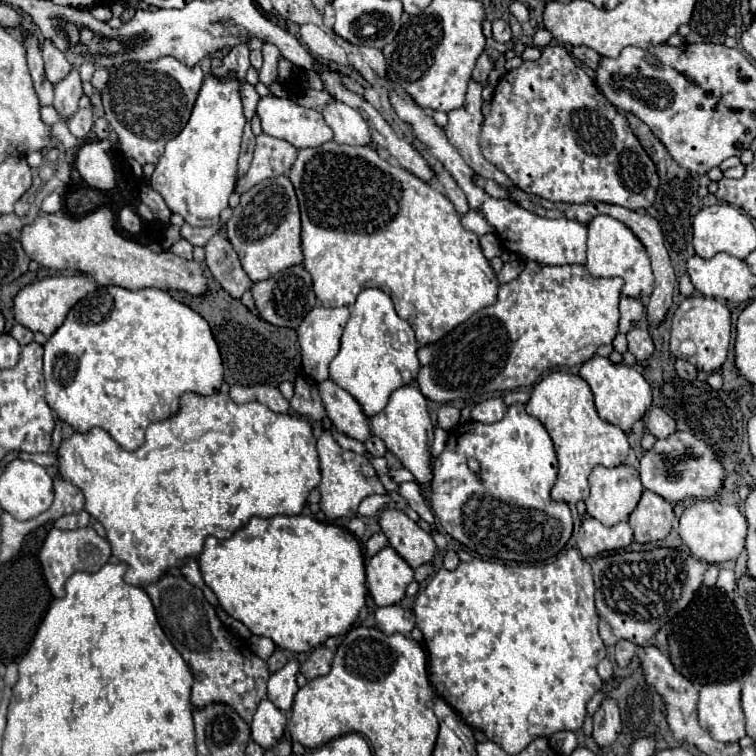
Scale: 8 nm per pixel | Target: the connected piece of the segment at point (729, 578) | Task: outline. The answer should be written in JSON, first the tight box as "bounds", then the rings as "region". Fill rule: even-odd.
{"bounds":[717,567,735,593],"region":[[[721,567],[719,569],[719,579],[717,579],[717,587],[725,593],[735,589],[735,573],[731,567]]]}

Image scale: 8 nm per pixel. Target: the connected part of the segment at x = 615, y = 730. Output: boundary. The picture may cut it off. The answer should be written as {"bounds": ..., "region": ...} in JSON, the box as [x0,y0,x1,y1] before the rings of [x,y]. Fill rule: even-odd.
{"bounds":[593,697,621,745],"region":[[[605,697],[597,713],[593,715],[593,739],[597,745],[611,745],[621,733],[621,713],[613,697]]]}

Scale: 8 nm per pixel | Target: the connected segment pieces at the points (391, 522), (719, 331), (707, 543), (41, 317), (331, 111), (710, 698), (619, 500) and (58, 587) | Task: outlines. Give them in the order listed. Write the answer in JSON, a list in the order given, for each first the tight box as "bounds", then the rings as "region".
[{"bounds":[379,509,437,569],"region":[[[383,509],[379,527],[389,545],[407,561],[411,569],[417,569],[433,559],[437,551],[433,537],[427,531],[419,529],[419,525],[411,521],[403,511]]]},{"bounds":[671,297,731,373],"region":[[[687,297],[671,319],[671,353],[693,363],[699,371],[715,373],[723,367],[731,343],[731,311],[715,297]]]},{"bounds":[679,501,747,565],"region":[[[697,501],[687,507],[679,519],[679,535],[695,559],[715,565],[733,565],[743,553],[747,537],[747,521],[735,505],[719,501]]]},{"bounds":[15,275,97,337],"region":[[[59,275],[59,277],[45,277],[33,285],[23,287],[17,297],[15,297],[15,321],[21,323],[23,327],[31,329],[33,333],[41,331],[43,335],[51,337],[57,327],[61,327],[61,323],[65,321],[65,315],[73,309],[75,303],[79,303],[85,295],[93,293],[97,289],[95,279],[87,277],[87,275]]]},{"bounds":[323,101,373,145],"region":[[[331,101],[323,109],[325,123],[333,129],[335,143],[341,145],[373,145],[365,119],[341,101]]]},{"bounds":[699,681,745,743],"region":[[[737,681],[713,683],[701,687],[699,723],[713,739],[733,743],[745,737],[745,721],[741,711],[741,685]]]},{"bounds":[585,465,643,525],"region":[[[599,465],[591,471],[589,485],[591,485],[591,495],[585,501],[587,515],[605,523],[605,525],[617,525],[621,521],[627,521],[629,515],[633,513],[633,509],[637,507],[641,493],[643,493],[639,473],[637,473],[637,469],[633,469],[629,465],[619,465],[619,467],[613,467],[613,469]]]},{"bounds":[39,527,111,599],"region":[[[53,527],[39,553],[45,581],[57,599],[61,599],[61,595],[65,595],[65,581],[73,573],[77,573],[77,571],[97,573],[109,561],[109,557],[111,557],[109,543],[105,539],[101,539],[93,527],[83,527],[83,529],[75,529],[75,531],[61,531],[61,529]]]}]

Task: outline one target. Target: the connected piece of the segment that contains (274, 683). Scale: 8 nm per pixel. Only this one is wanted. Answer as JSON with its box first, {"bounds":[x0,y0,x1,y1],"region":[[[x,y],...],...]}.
{"bounds":[267,659,299,713],"region":[[[291,659],[283,669],[279,669],[277,673],[271,675],[269,683],[267,683],[267,695],[269,701],[279,707],[283,713],[289,713],[293,707],[293,699],[295,693],[299,691],[297,687],[297,673],[299,673],[299,661]]]}

